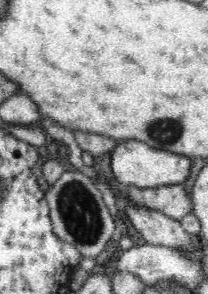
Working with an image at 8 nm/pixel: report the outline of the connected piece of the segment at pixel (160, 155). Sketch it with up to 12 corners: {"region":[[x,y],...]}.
{"region":[[118,140],[110,163],[123,187],[182,184],[188,156]]}

